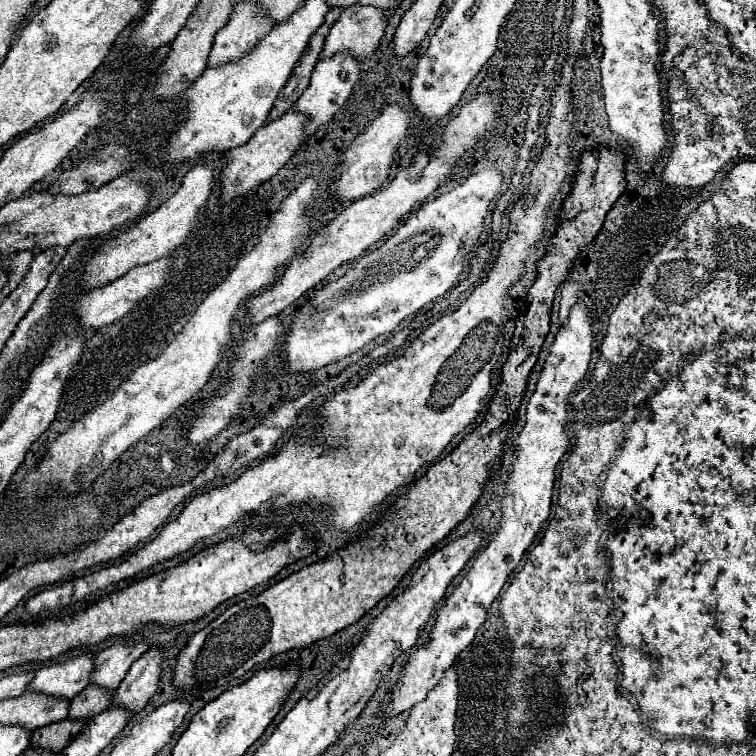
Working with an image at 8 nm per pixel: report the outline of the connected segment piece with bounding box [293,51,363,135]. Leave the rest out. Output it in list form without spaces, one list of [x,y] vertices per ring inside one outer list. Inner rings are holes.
[[[341,51],[329,59],[321,59],[315,65],[309,87],[305,89],[305,93],[299,97],[299,101],[293,107],[295,111],[305,111],[309,115],[309,135],[313,135],[319,125],[327,123],[343,107],[343,103],[351,97],[355,85],[359,83],[361,75],[363,75],[361,63],[351,51]]]

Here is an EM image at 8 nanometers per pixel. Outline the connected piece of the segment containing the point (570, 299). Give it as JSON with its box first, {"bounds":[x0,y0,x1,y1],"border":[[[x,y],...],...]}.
{"bounds":[559,281,579,323],"border":[[[565,281],[563,283],[563,289],[561,289],[561,309],[559,309],[559,319],[561,323],[567,321],[567,315],[569,315],[569,309],[571,305],[575,305],[579,301],[579,285],[577,283],[571,283],[571,281]]]}

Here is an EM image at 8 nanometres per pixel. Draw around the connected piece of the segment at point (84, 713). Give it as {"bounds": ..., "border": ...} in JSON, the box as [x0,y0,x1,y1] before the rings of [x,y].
{"bounds":[67,687,113,721],"border":[[[87,687],[85,691],[81,691],[69,705],[69,715],[67,719],[77,721],[77,719],[91,719],[95,715],[99,715],[101,711],[111,707],[111,699],[113,693],[99,689],[99,687]]]}

